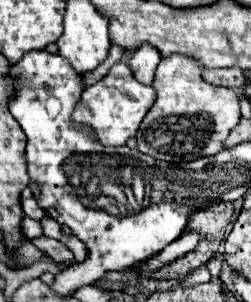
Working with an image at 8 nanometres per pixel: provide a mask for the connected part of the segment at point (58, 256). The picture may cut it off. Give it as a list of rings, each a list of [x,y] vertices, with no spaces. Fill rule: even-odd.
[[[40,236],[40,238],[32,238],[30,240],[38,250],[42,250],[46,256],[54,258],[54,260],[60,260],[60,262],[74,262],[74,256],[72,252],[58,240],[54,238],[48,238],[48,236]]]

